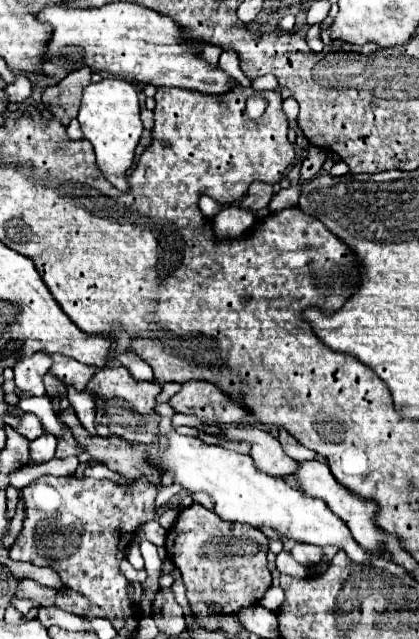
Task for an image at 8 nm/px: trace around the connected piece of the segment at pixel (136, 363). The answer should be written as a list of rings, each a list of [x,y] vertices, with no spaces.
[[[117,330],[117,360],[121,366],[125,366],[129,370],[129,374],[139,380],[139,382],[155,382],[153,378],[153,370],[149,364],[145,364],[141,358],[137,358],[133,352],[125,352],[125,346],[129,346],[129,338],[125,338],[125,334],[121,334],[121,330]]]

